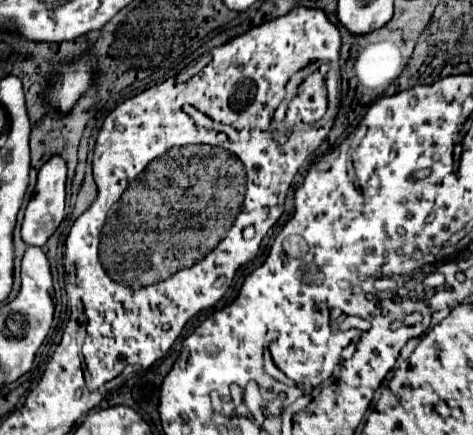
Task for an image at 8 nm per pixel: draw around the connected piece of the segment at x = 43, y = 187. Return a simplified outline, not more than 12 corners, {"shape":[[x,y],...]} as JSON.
{"shape":[[67,163],[39,169],[21,237],[41,247],[65,217]]}

